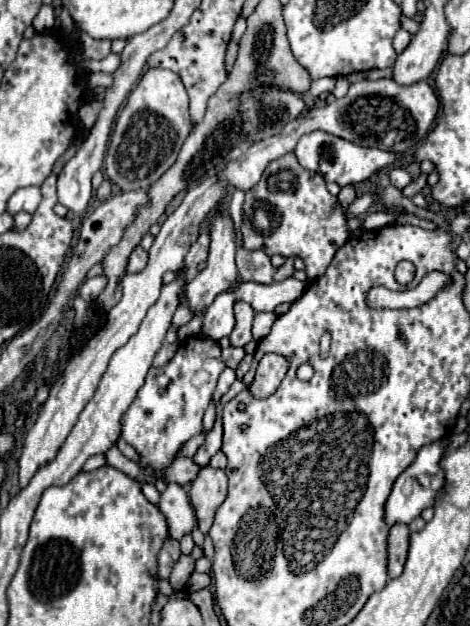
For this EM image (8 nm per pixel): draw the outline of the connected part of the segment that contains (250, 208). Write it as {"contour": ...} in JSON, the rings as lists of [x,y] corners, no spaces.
{"contour":[[[294,153],[272,161],[262,179],[246,193],[242,217],[244,249],[262,249],[268,257],[300,257],[306,265],[308,283],[316,279],[316,259],[328,259],[330,251],[346,243],[348,235],[344,211],[336,205],[336,197],[328,193],[324,177],[300,167]]]}

